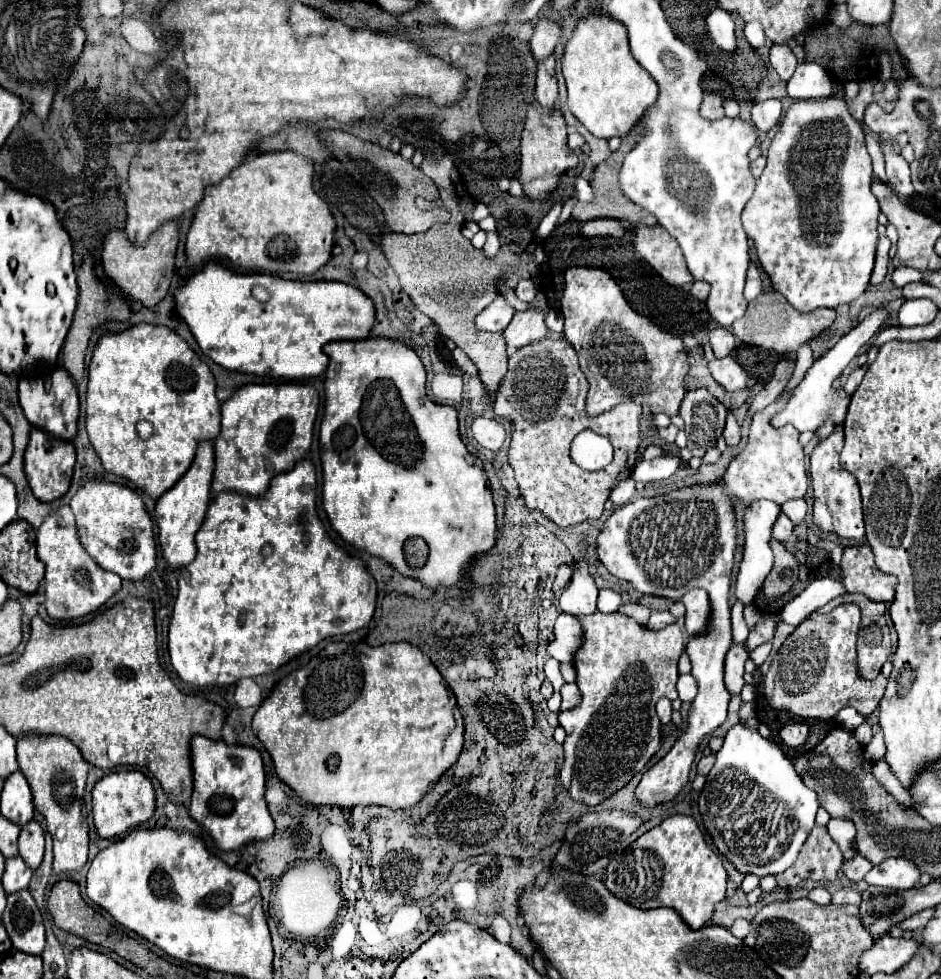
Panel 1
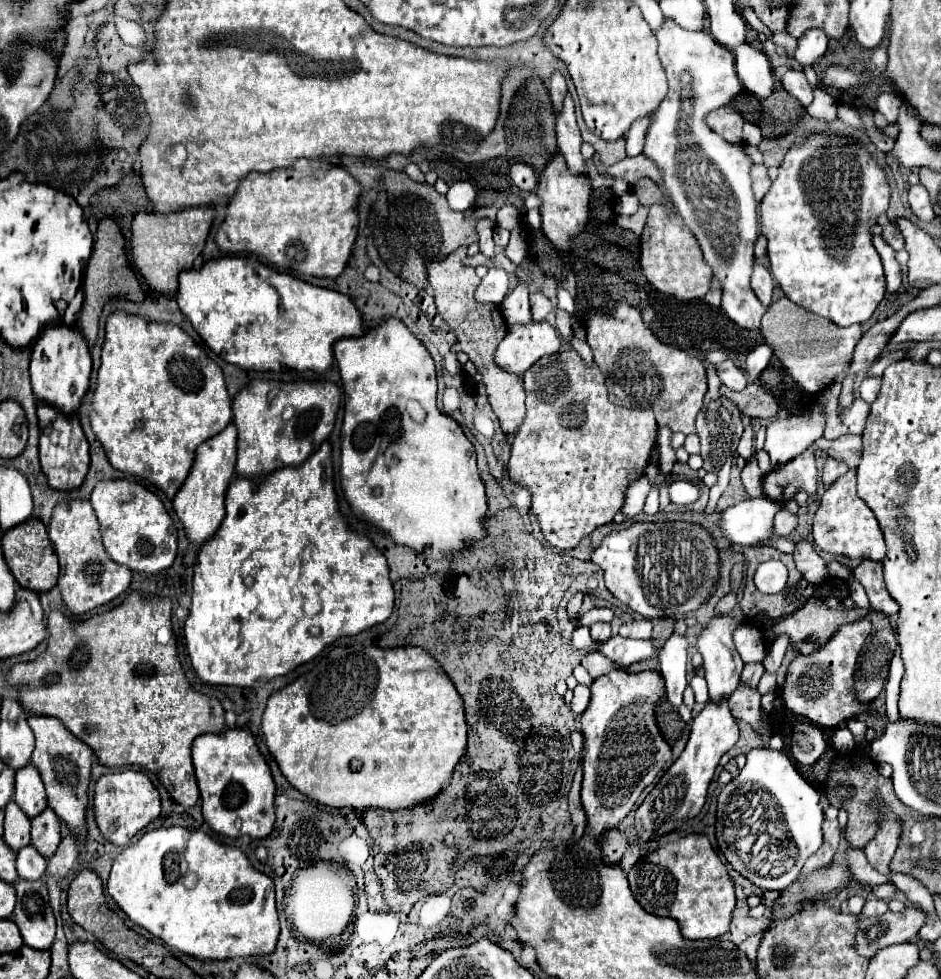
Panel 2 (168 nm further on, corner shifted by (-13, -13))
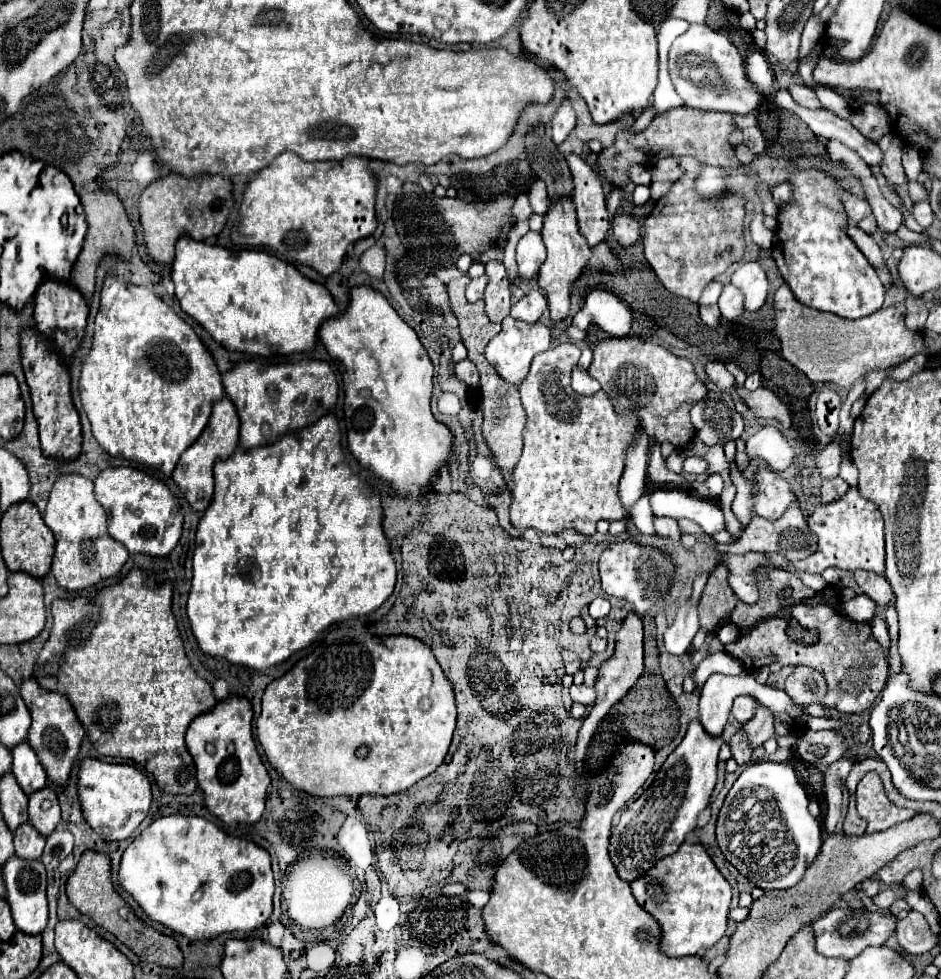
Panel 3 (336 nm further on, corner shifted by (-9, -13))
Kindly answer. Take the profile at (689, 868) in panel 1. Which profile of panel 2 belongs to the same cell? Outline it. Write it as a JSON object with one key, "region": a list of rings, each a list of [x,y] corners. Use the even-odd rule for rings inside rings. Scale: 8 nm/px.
{"region":[[[692,833],[684,839],[664,843],[646,855],[638,867],[632,867],[628,881],[636,901],[652,915],[676,919],[686,939],[716,939],[728,931],[736,907],[734,885],[706,835]]]}

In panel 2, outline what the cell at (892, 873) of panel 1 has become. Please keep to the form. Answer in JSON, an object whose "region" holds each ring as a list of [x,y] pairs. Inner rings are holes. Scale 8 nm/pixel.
{"region":[[[884,883],[884,885],[874,885],[874,887],[872,887],[872,895],[878,897],[878,899],[886,899],[886,901],[892,899],[892,897],[896,895],[896,891],[898,891],[898,889],[896,889],[892,883]]]}

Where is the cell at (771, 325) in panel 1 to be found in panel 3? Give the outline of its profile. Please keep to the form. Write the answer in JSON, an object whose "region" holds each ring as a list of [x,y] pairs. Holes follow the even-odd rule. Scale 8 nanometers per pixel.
{"region":[[[782,285],[774,295],[774,333],[782,345],[782,357],[800,369],[814,385],[836,383],[850,387],[872,369],[896,365],[924,351],[922,335],[908,331],[904,315],[896,309],[880,309],[856,321],[840,319],[798,303],[788,285]]]}

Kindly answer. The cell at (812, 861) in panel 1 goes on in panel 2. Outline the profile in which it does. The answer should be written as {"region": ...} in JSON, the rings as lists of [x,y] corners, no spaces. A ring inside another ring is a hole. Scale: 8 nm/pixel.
{"region":[[[826,819],[826,821],[824,821],[824,843],[822,843],[822,847],[818,849],[818,853],[814,853],[814,855],[806,861],[806,865],[804,865],[802,873],[800,873],[800,877],[806,875],[806,871],[812,871],[814,867],[822,867],[822,865],[830,863],[830,859],[834,859],[834,855],[836,855],[836,851],[838,851],[838,845],[840,845],[840,835],[842,835],[842,829],[840,829],[838,819],[834,819],[834,821],[828,821],[828,819]]]}

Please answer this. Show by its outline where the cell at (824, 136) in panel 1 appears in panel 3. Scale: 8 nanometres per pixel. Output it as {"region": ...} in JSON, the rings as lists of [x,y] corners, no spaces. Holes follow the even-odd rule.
{"region":[[[812,167],[790,171],[788,183],[792,185],[792,199],[778,207],[772,257],[794,297],[806,307],[844,319],[860,319],[876,313],[884,303],[884,285],[846,233],[848,213],[840,195],[850,189]]]}

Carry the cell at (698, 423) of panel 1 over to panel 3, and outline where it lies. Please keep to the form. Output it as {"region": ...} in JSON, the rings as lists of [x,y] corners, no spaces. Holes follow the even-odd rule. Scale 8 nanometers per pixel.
{"region":[[[708,391],[702,401],[694,403],[690,417],[696,427],[696,437],[710,447],[736,441],[744,429],[734,397],[724,391]]]}

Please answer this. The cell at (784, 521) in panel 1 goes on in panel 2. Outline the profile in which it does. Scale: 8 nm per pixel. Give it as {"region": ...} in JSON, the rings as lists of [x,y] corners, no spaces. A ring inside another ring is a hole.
{"region":[[[780,509],[774,515],[774,535],[786,537],[786,535],[790,535],[796,529],[796,525],[798,525],[798,519],[786,509]]]}

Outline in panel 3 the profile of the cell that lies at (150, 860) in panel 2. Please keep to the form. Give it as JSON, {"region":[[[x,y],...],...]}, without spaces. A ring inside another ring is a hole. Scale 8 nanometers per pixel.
{"region":[[[196,815],[152,821],[122,853],[118,883],[152,921],[190,941],[208,941],[224,933],[248,937],[272,915],[274,879],[268,851],[234,839]]]}

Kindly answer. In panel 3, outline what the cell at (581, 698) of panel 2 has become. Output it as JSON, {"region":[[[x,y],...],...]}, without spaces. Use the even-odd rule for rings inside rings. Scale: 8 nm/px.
{"region":[[[572,685],[570,687],[570,697],[572,697],[574,703],[580,703],[584,707],[592,707],[594,699],[596,699],[596,693],[594,693],[592,687],[584,687],[584,685],[576,687],[576,685]]]}

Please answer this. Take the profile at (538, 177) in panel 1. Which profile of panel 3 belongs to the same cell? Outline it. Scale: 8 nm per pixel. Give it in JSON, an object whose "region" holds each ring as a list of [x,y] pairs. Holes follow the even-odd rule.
{"region":[[[562,197],[562,199],[558,199],[550,205],[548,213],[544,215],[542,239],[544,239],[548,255],[546,255],[546,261],[540,267],[538,285],[542,287],[542,291],[546,291],[552,321],[562,321],[568,315],[568,309],[570,309],[572,283],[578,279],[578,275],[582,273],[582,269],[586,267],[586,263],[590,259],[590,247],[588,247],[584,235],[578,229],[576,211],[574,211],[574,203],[572,203],[570,197]]]}

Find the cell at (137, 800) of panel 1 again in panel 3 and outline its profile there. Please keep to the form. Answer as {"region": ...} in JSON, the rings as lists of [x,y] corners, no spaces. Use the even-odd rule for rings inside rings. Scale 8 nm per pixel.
{"region":[[[84,759],[78,771],[78,797],[88,825],[106,841],[128,839],[146,819],[152,805],[148,777],[132,765],[114,765],[98,759]]]}

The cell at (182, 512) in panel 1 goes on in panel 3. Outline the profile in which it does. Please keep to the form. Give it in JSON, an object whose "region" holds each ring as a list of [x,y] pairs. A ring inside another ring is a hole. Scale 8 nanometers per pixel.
{"region":[[[224,397],[222,401],[214,403],[210,421],[206,425],[206,429],[202,431],[202,435],[192,443],[192,447],[188,447],[184,451],[184,455],[180,457],[172,479],[178,485],[178,489],[184,493],[184,499],[190,503],[190,507],[196,513],[204,513],[208,509],[208,505],[212,503],[212,495],[214,495],[214,477],[212,477],[212,469],[216,459],[224,461],[228,459],[236,447],[238,447],[238,415],[236,415],[236,407],[232,405],[232,401],[228,397]]]}

